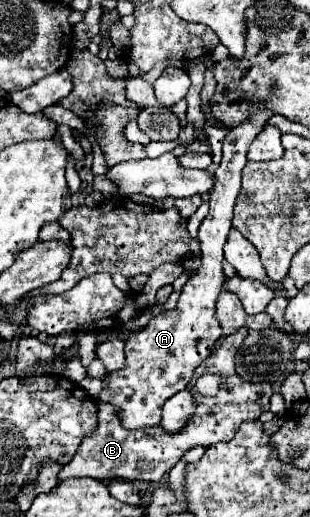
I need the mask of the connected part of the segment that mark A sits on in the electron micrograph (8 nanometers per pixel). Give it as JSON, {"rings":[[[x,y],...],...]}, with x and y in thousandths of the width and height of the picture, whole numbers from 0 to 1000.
{"rings":[[[816,211],[803,230],[790,230],[777,242],[752,246],[732,257],[719,273],[719,308],[694,331],[694,366],[674,381],[681,404],[642,439],[648,516],[597,547],[571,594],[558,602],[526,602],[494,613],[468,636],[442,640],[403,663],[410,710],[397,718],[345,721],[345,729],[332,733],[332,756],[319,760],[313,776],[365,779],[365,787],[384,791],[377,803],[390,810],[390,822],[403,822],[403,830],[416,834],[506,826],[519,818],[519,783],[532,783],[545,768],[610,745],[623,718],[668,694],[681,671],[713,652],[713,629],[694,613],[694,586],[700,571],[719,563],[726,544],[713,520],[719,474],[745,443],[752,397],[765,373],[777,369],[777,331],[797,315],[797,288],[861,242],[874,222],[881,219],[868,219],[868,211]]]}

